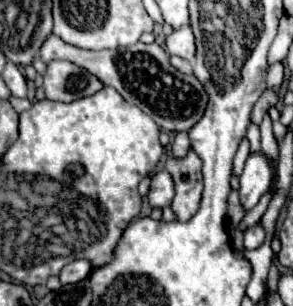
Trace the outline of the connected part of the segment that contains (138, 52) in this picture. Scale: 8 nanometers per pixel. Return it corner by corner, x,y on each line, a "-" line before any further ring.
50,34
50,38
46,38
46,42
42,44
42,50
38,50
38,56
44,62
60,58
60,60
70,60
76,66
82,66
84,70
100,78
104,86
114,86
114,90
118,90
118,94
122,94
126,102
144,110
166,132
180,132
180,130
188,132
202,118
206,110
208,96
204,86
194,76
186,76
178,72
170,64
168,60
170,56
166,54
166,50
158,46
156,42
154,44
136,42
134,46
126,46
118,50
92,52
92,50
82,50
72,44
66,44
56,34

